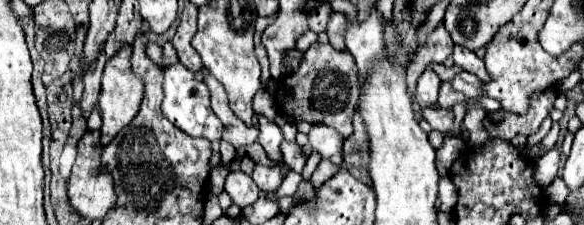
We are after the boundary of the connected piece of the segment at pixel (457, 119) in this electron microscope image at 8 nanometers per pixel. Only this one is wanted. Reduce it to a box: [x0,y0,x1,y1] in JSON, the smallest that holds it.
[447,102,466,137]

